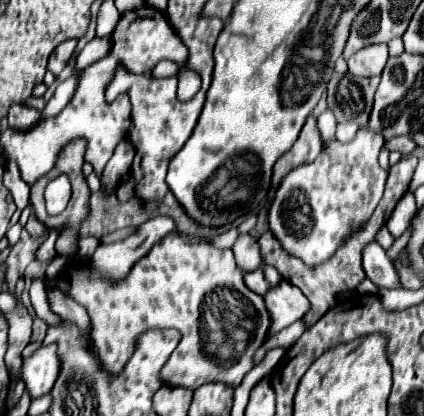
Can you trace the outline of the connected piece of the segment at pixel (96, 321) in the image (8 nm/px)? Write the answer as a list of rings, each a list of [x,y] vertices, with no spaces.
[[[169,232],[165,238],[161,238],[151,248],[151,252],[131,268],[127,278],[123,278],[117,284],[109,280],[101,280],[97,272],[93,272],[91,268],[85,270],[69,268],[67,276],[57,278],[49,284],[53,288],[65,290],[81,306],[87,308],[93,326],[95,348],[99,352],[103,366],[111,372],[117,372],[123,368],[123,364],[127,364],[127,360],[135,350],[135,340],[143,330],[177,328],[183,334],[183,338],[175,348],[175,352],[171,354],[171,358],[167,360],[165,368],[161,370],[163,382],[171,386],[191,388],[191,390],[215,382],[237,388],[239,382],[245,378],[245,374],[251,370],[251,366],[255,366],[253,354],[257,352],[259,346],[263,346],[265,338],[269,336],[271,316],[265,308],[263,298],[245,286],[243,272],[237,268],[233,252],[219,250],[211,244],[187,244],[175,232]]]

